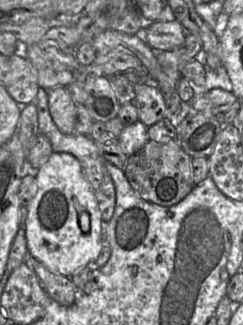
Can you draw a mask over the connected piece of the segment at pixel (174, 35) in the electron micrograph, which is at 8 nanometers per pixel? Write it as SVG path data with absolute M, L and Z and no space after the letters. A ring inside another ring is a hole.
M178 20L146 23L143 40L151 49L174 50L185 42L186 31Z

